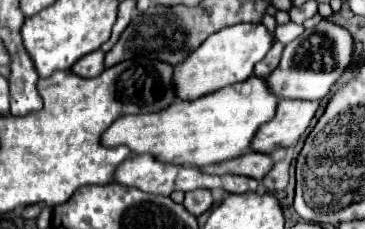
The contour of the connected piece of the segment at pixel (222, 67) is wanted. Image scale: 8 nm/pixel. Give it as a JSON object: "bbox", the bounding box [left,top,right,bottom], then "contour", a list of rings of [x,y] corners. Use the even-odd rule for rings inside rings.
{"bbox":[176,24,274,100],"contour":[[[236,24],[232,28],[218,30],[216,34],[208,36],[202,46],[196,48],[196,52],[176,66],[176,94],[180,94],[182,100],[196,100],[220,88],[244,82],[252,76],[254,64],[268,54],[274,42],[274,34],[262,24]]]}

